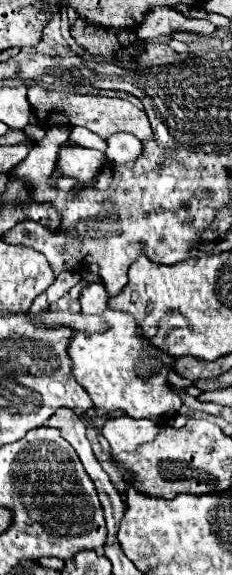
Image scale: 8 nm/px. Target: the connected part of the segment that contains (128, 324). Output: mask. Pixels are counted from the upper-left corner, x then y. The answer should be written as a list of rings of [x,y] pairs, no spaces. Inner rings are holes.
[[[101,281],[87,283],[81,289],[81,315],[99,315],[111,323],[111,327],[95,335],[73,335],[67,347],[73,363],[73,377],[79,385],[83,385],[83,389],[87,389],[99,415],[111,415],[115,409],[123,409],[135,419],[151,419],[153,423],[165,425],[181,409],[181,397],[167,387],[173,357],[161,353],[159,349],[151,347],[149,341],[141,339],[135,319],[131,319],[127,313],[109,309],[107,297],[107,289]]]

